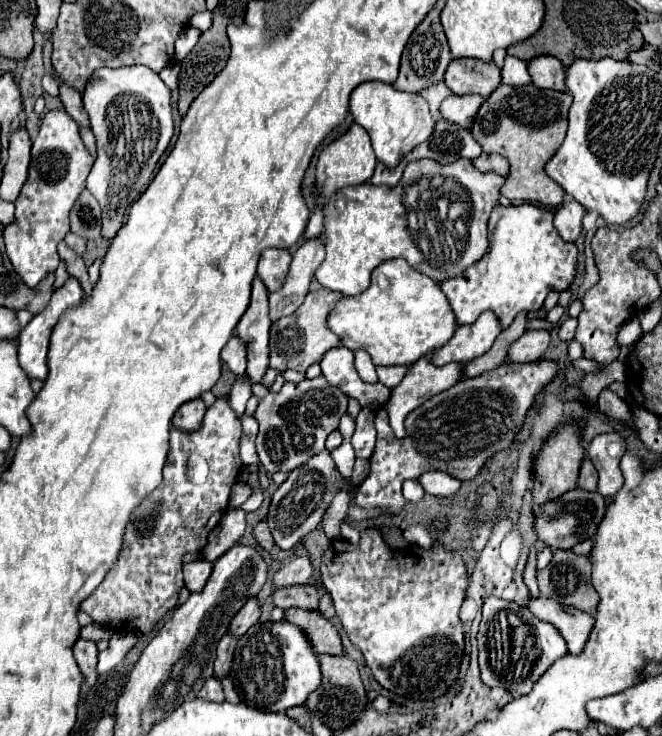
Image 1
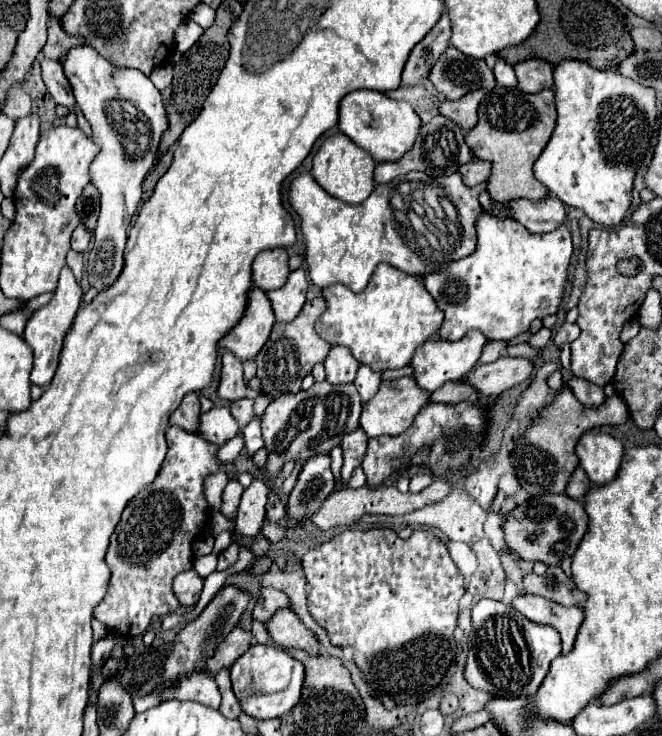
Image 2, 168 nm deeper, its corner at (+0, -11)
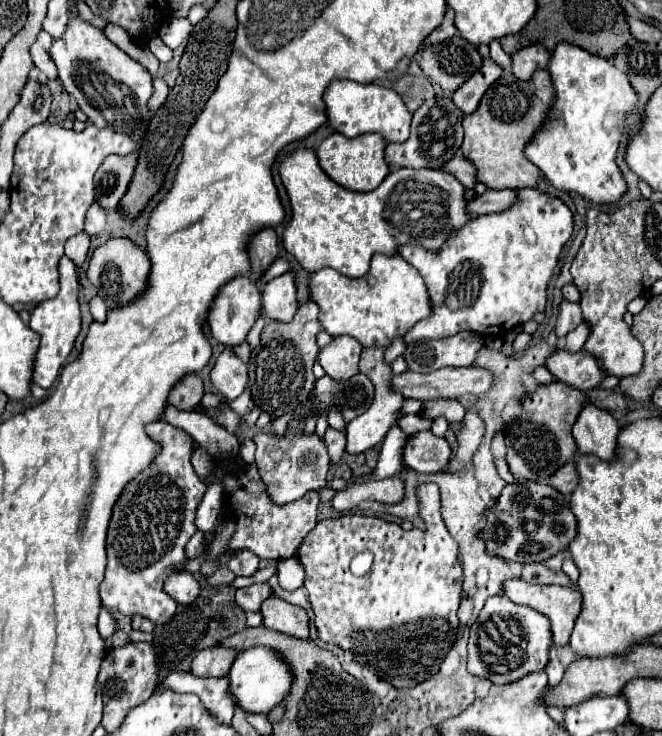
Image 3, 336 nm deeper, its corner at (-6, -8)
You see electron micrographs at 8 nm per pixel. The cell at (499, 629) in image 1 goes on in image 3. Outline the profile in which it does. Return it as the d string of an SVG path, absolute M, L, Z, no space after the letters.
M494 595L486 601L476 623L470 627L468 639L468 671L472 675L490 679L492 683L510 683L526 673L540 671L548 663L548 649L552 645L550 621L528 605L516 605L504 595Z

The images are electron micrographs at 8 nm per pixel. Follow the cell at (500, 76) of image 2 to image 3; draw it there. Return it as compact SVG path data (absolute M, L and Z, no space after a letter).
M490 41L490 57L504 69L504 71L508 71L510 73L510 55L506 55L504 51L502 51L502 47L500 47L500 43L498 41Z

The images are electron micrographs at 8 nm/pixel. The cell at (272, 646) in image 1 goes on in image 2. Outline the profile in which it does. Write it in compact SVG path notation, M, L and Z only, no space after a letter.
M254 644L232 664L230 678L232 690L248 716L256 720L282 718L288 716L292 708L300 702L304 666L276 644Z

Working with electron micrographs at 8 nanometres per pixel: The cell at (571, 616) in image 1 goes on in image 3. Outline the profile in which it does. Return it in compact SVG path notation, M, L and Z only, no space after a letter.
M508 579L502 587L502 593L518 603L518 605L530 605L536 611L544 613L550 619L550 631L552 631L552 641L556 647L564 647L570 641L572 629L574 629L574 621L580 615L582 609L582 595L576 587L562 587L562 585L530 585L522 579Z

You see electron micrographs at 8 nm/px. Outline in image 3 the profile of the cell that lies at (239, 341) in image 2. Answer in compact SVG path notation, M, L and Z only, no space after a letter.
M234 277L230 279L226 285L222 285L222 289L216 293L214 301L212 301L212 309L208 311L206 315L206 323L210 327L210 335L224 343L226 347L234 347L234 345L240 345L246 341L246 335L248 331L252 329L252 325L256 323L258 319L258 313L260 313L260 289L258 285L248 279L248 277Z

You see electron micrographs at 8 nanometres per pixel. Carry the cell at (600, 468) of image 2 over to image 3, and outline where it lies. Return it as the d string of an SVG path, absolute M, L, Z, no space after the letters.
M590 401L580 409L572 427L572 435L580 453L594 453L600 459L612 459L616 455L616 439L620 433L618 421Z

